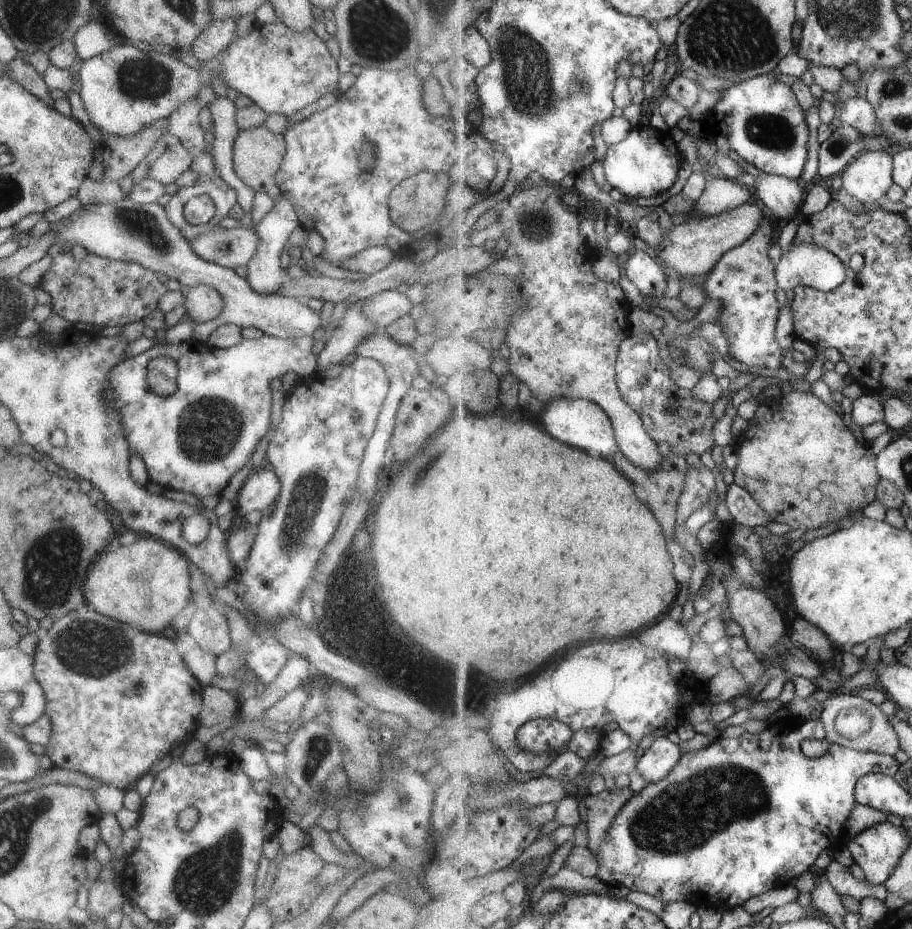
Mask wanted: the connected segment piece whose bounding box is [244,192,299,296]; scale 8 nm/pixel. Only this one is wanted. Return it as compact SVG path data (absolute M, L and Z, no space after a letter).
M280 192L277 198L273 199L270 211L261 217L261 220L252 228L257 235L258 245L256 246L256 253L247 261L246 276L249 288L255 291L255 294L267 296L276 294L281 283L285 279L285 272L279 265L279 255L283 244L285 244L287 237L291 234L291 230L299 225L298 218L293 210L289 199Z

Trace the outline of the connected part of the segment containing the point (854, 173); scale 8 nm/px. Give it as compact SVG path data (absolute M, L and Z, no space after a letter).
M869 148L844 168L842 186L866 207L875 207L875 200L893 186L893 173L893 153Z

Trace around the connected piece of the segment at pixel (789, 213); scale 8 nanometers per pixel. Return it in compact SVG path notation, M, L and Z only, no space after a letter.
M761 171L752 190L774 212L773 216L779 217L785 224L803 213L802 206L807 190L801 190L794 179Z

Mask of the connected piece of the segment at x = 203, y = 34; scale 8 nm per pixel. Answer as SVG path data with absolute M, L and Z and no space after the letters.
M226 18L222 21L209 21L207 28L203 29L189 46L193 58L200 63L217 56L235 38L235 20Z

